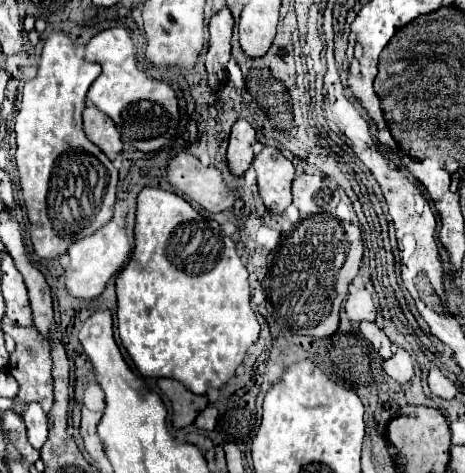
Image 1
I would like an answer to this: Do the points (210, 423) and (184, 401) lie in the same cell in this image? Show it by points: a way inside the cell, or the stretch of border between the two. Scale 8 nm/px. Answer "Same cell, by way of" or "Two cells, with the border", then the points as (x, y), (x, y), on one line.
Two cells, with the border (192, 427), (194, 421), (196, 420), (196, 417), (202, 411), (204, 411), (204, 409), (206, 409), (206, 407), (208, 407), (209, 404)

